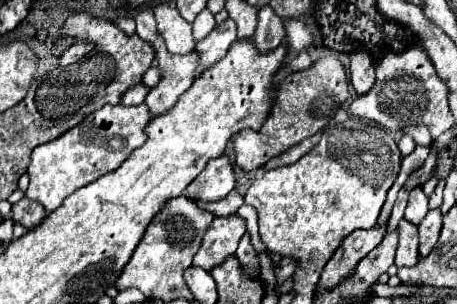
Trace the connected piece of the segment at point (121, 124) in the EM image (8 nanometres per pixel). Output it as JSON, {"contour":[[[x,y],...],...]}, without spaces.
{"contour":[[[105,105],[93,111],[87,119],[83,119],[83,123],[75,125],[55,141],[43,143],[33,149],[31,163],[27,167],[29,189],[25,197],[43,203],[47,213],[55,211],[67,195],[105,173],[115,171],[137,147],[141,147],[145,143],[145,127],[149,121],[151,115],[147,105]]]}

